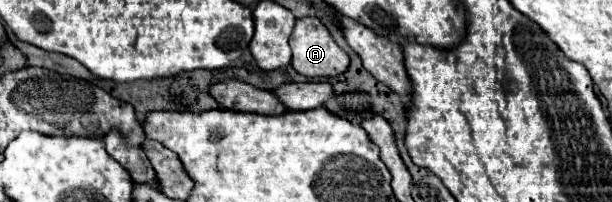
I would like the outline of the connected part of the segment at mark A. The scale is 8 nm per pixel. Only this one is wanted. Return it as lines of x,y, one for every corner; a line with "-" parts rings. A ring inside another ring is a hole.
302,17
290,35
292,67
306,77
334,77
346,71
350,59
334,43
318,17

